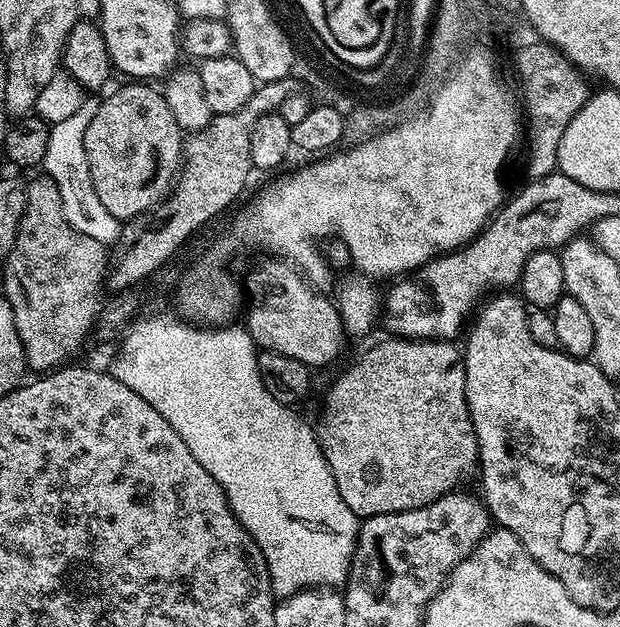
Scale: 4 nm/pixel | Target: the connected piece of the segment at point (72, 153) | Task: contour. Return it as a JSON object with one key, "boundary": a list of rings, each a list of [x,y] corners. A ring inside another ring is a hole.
{"boundary":[[[87,97],[71,117],[52,124],[49,127],[49,141],[46,157],[43,162],[44,174],[55,181],[61,198],[61,208],[65,219],[79,233],[87,233],[95,241],[106,245],[118,242],[122,234],[122,224],[111,213],[107,213],[103,201],[95,194],[95,185],[91,185],[91,173],[87,169],[87,149],[83,149],[83,133],[87,133],[87,125],[91,125],[91,117],[99,110],[101,99]]]}

